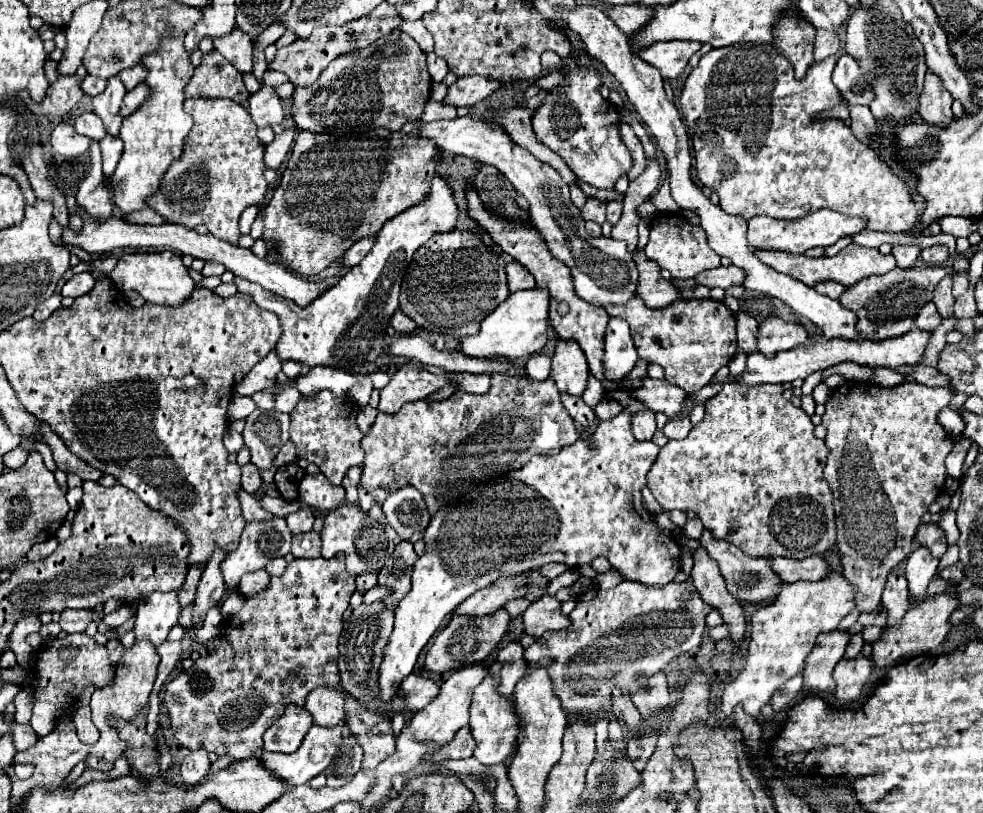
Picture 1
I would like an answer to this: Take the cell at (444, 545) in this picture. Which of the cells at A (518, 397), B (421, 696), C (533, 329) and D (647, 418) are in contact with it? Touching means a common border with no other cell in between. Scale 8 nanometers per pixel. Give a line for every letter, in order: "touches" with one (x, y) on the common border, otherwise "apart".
A: touches (505, 474)
B: touches (402, 681)
C: apart
D: touches (633, 432)

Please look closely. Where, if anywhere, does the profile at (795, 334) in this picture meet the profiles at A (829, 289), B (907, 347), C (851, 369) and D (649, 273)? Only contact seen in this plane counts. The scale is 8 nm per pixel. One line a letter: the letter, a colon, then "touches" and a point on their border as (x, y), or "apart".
A: apart
B: touches (778, 351)
C: apart
D: apart

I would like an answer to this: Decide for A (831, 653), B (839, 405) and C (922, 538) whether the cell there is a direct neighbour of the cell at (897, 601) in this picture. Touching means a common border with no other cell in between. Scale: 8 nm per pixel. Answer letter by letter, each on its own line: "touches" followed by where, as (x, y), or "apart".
A: apart
B: touches (883, 589)
C: apart

